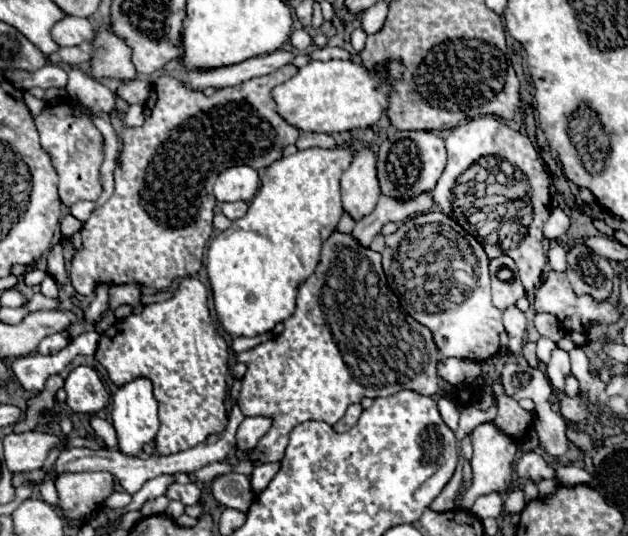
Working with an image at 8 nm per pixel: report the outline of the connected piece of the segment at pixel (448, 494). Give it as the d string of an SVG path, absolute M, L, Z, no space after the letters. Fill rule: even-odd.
M461 456L453 478L451 478L449 484L443 488L443 492L433 500L433 504L429 506L433 512L449 512L449 510L455 508L455 500L457 500L457 494L459 494L459 488L461 488L461 476L463 476L461 468L463 468L463 462L465 462L465 458Z

